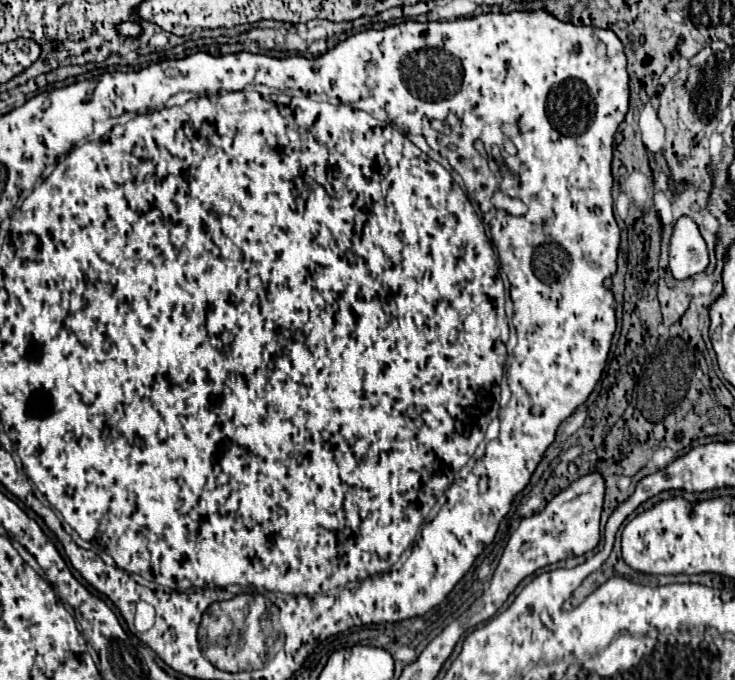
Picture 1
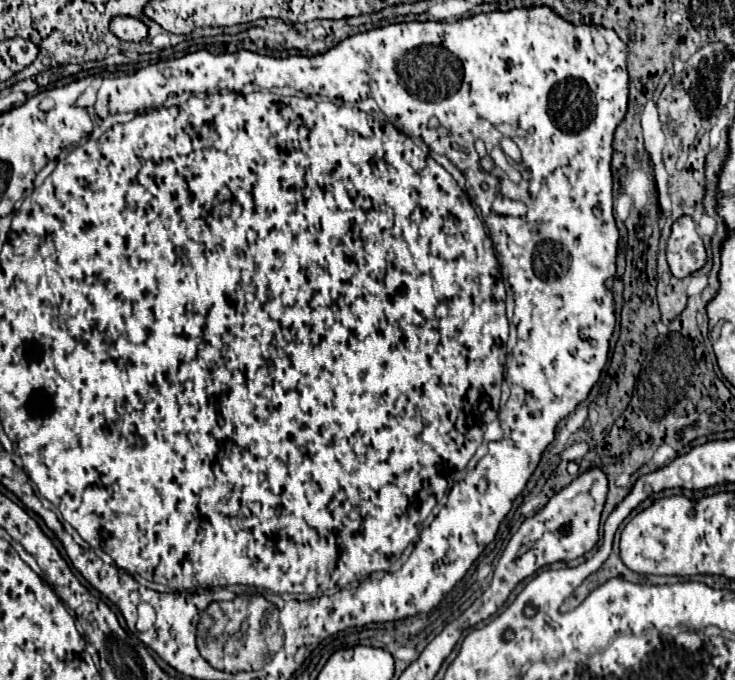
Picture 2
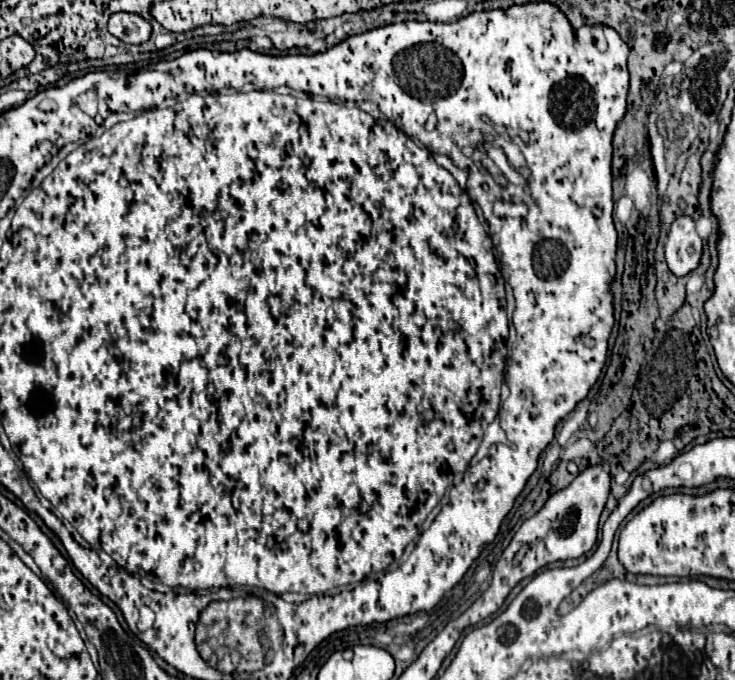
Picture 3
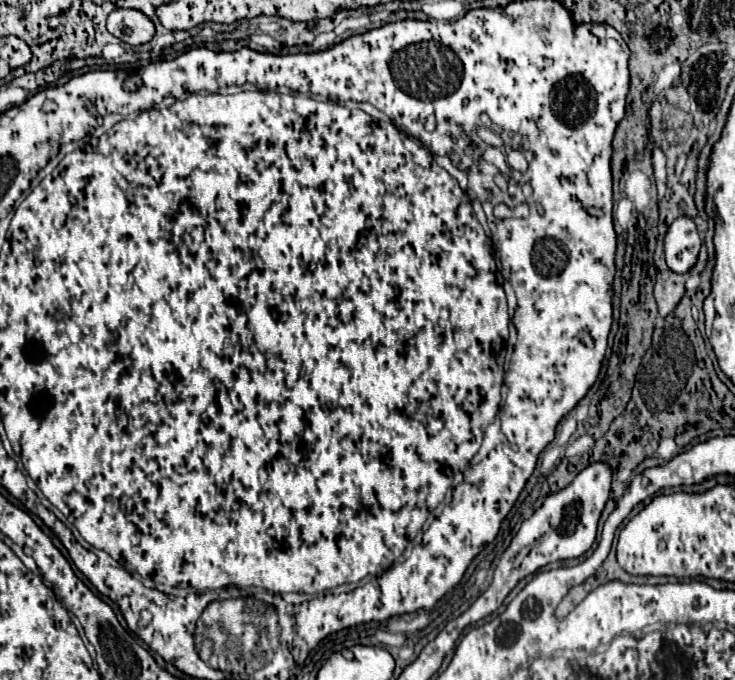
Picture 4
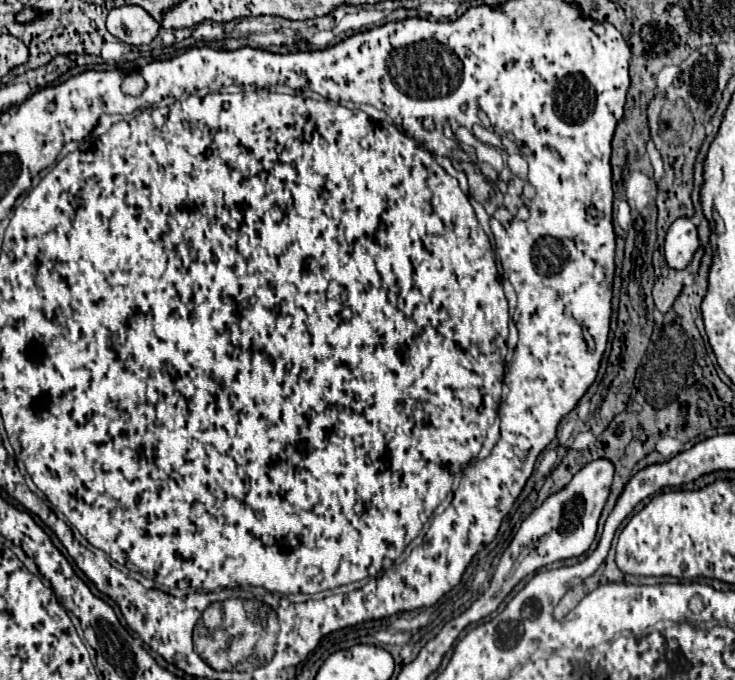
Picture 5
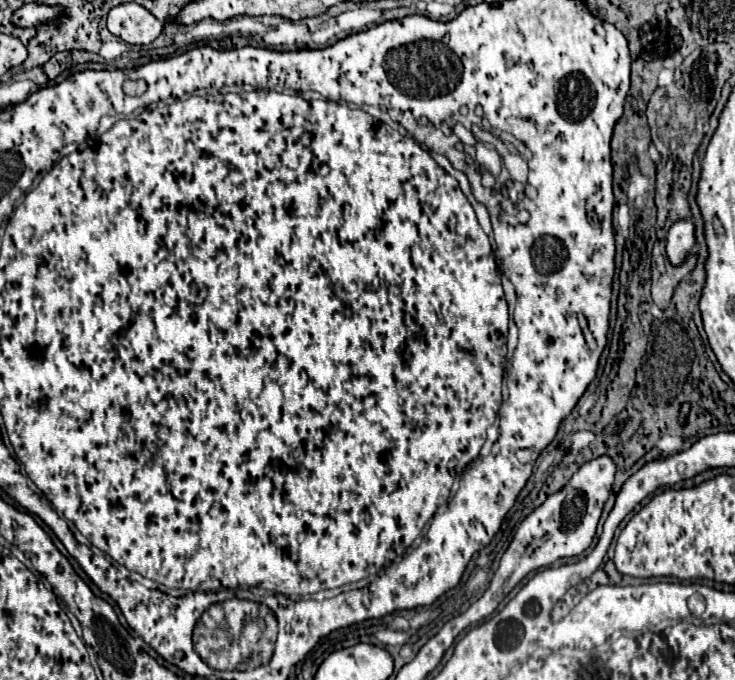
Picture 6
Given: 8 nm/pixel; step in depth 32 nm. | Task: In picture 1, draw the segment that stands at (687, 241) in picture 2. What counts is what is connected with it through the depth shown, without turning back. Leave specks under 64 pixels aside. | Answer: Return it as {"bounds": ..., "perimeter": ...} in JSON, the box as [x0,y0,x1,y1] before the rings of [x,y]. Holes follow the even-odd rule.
{"bounds":[668,216,708,280],"perimeter":[[[688,216],[678,218],[674,224],[670,250],[668,250],[668,262],[670,262],[672,276],[678,280],[690,278],[708,266],[706,242],[696,222]]]}

